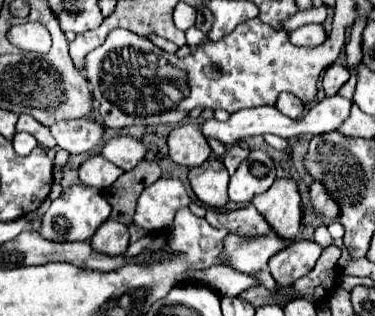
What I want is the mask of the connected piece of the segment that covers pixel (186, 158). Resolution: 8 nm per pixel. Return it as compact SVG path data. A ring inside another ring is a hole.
M194 123L180 125L172 131L168 135L168 149L172 161L184 167L198 167L204 159L210 157L210 147L206 143L206 137Z

